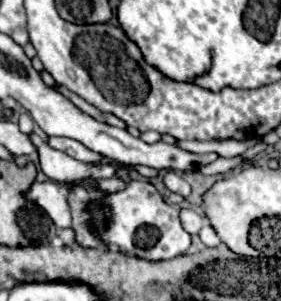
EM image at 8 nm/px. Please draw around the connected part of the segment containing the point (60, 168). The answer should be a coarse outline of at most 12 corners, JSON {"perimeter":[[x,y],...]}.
{"perimeter":[[30,138],[40,151],[40,171],[54,181],[112,177],[114,165],[94,167]]}

